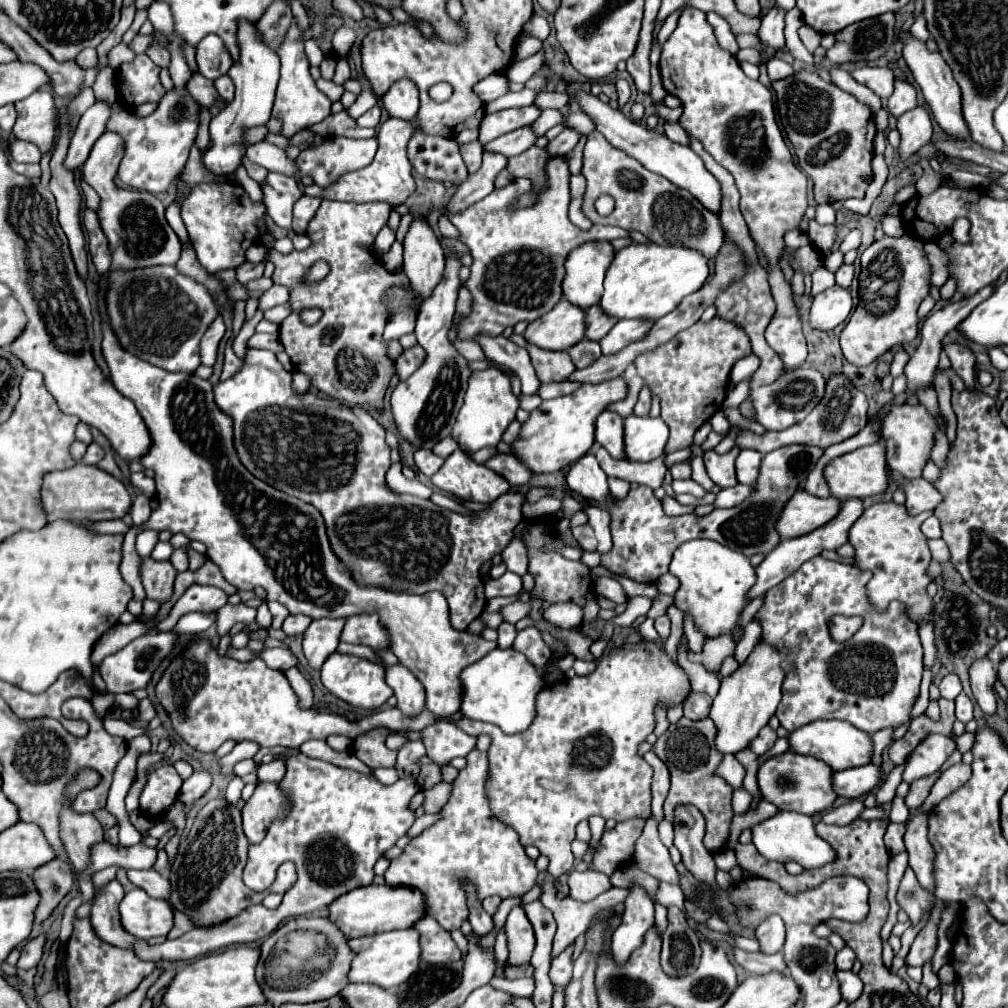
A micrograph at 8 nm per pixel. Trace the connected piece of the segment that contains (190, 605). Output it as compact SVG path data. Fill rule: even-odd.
M189 586L185 590L185 594L175 602L175 606L171 608L167 620L159 622L159 628L161 630L171 630L173 624L177 624L177 620L187 614L187 612L193 612L193 610L199 610L199 612L217 612L221 606L227 604L227 594L219 588L213 588L213 586Z

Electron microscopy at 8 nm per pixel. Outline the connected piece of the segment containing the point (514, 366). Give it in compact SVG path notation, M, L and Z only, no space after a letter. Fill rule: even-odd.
M479 334L479 338L473 338L473 340L479 342L479 346L483 346L483 352L489 360L493 360L495 364L503 364L503 366L511 368L519 376L523 394L535 394L537 392L541 382L535 374L535 368L531 366L529 352L525 348L513 344L505 336L487 338L485 334Z

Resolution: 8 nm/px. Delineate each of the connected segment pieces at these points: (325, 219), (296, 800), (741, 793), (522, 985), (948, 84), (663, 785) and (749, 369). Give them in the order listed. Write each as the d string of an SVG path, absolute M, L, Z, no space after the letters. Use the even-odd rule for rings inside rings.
M323 200L317 214L307 226L307 234L313 244L307 250L293 250L289 254L269 252L269 260L275 264L273 282L291 288L293 314L279 326L279 338L289 354L293 366L311 378L311 384L323 394L343 400L351 406L381 406L387 384L395 374L395 366L387 358L387 344L383 330L389 318L389 310L383 298L391 288L405 288L413 292L413 306L423 304L423 296L415 292L409 278L402 272L397 276L387 272L381 260L365 250L365 244L375 242L375 236L387 224L391 206L385 202L355 204ZM327 260L331 272L319 284L303 284L303 274L317 262ZM305 308L321 308L323 318L315 326L305 326L299 320L299 312Z
M301 752L287 758L287 772L281 780L281 788L291 798L291 810L285 820L271 824L262 842L250 845L249 860L243 870L243 882L251 890L263 892L273 884L277 868L291 860L299 880L285 892L281 906L277 910L267 910L261 904L249 906L237 918L229 918L229 922L195 928L181 938L165 940L159 946L137 940L133 952L141 960L195 960L233 944L255 942L271 934L283 920L327 908L335 898L371 884L375 862L413 826L415 810L411 810L409 804L421 790L415 780L397 780L393 786L385 786L375 778L339 768L325 760L309 758Z
M741 786L739 790L735 790L733 792L733 812L735 814L743 814L743 812L747 812L749 810L749 806L751 806L751 794Z
M495 976L491 982L489 982L493 988L497 990L503 990L503 992L509 992L513 996L525 996L529 998L533 994L533 982L529 982L529 978L519 978L519 980L507 980L507 978L499 978Z
M899 32L899 34L901 34L901 42L905 44L903 58L905 58L915 82L921 86L925 102L929 104L935 122L941 126L941 130L947 136L951 136L955 140L969 140L971 138L969 128L967 128L965 118L961 114L961 90L959 90L959 84L955 82L955 78L951 74L951 68L947 66L947 62L941 58L939 52L929 52L927 46L923 42L911 38L909 32Z
M649 750L649 752L645 754L645 760L647 760L647 762L651 764L651 768L655 770L655 774L653 774L653 784L651 784L651 796L653 796L651 806L653 806L653 816L655 816L655 820L659 822L659 820L663 818L663 800L665 800L667 790L669 790L669 770L667 770L667 766L655 756L653 750Z
M751 354L751 356L743 358L743 360L737 360L735 366L733 366L733 370L731 370L731 382L737 384L737 382L753 376L753 372L757 370L757 366L759 366L759 358L755 354Z

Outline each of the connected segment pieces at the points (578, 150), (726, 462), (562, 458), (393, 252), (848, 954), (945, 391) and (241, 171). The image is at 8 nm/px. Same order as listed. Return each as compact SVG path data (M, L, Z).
M581 136L581 140L577 142L577 146L567 154L567 160L569 162L569 171L572 175L579 174L583 165L583 149L586 143L587 137Z
M733 448L729 454L715 454L705 452L705 466L707 466L707 474L713 478L713 482L719 488L727 488L727 486L735 486L737 478L735 478L735 458L739 454L739 448Z
M615 378L601 384L581 384L575 394L541 402L541 406L535 408L521 424L519 436L511 444L511 454L533 474L551 474L563 470L589 452L595 436L595 418L607 408L607 404L625 398L625 392L625 380Z
M393 242L393 246L389 248L387 256L381 256L381 260L383 260L385 268L391 270L391 272L395 272L397 268L401 268L403 266L403 244Z
M849 946L837 952L837 970L851 970L853 962L855 962L855 952Z
M938 372L934 376L933 385L938 394L940 412L947 422L946 436L950 446L952 446L956 438L957 418L951 405L952 389L950 381L945 373Z
M243 164L239 166L235 172L235 176L253 202L262 202L263 193L261 186L248 175Z

